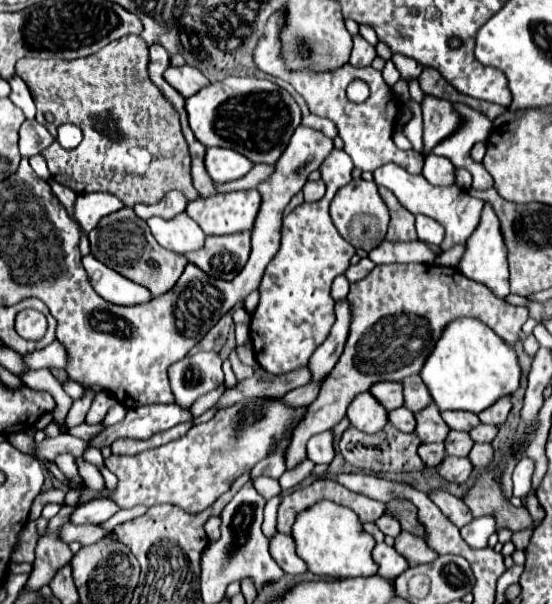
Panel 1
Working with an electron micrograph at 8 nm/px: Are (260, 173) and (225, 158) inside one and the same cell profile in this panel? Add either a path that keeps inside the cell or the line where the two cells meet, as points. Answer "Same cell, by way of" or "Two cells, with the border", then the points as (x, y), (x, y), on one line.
Two cells, with the border (215, 182), (219, 184), (228, 184), (230, 183), (230, 181), (240, 180), (242, 179), (242, 177), (245, 177), (252, 170), (253, 164)

